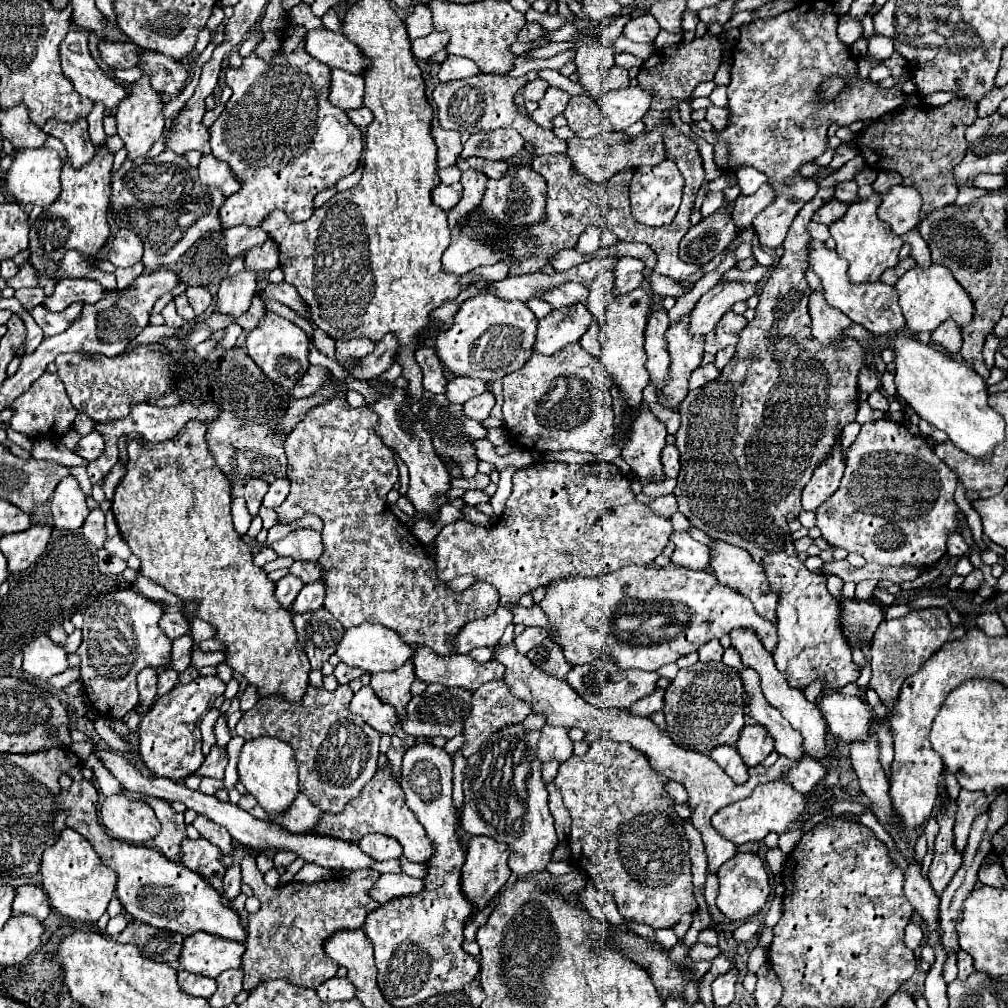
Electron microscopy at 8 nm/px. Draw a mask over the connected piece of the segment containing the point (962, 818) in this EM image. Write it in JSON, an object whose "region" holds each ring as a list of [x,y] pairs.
{"region":[[[961,790],[959,798],[957,798],[957,816],[955,816],[955,850],[957,850],[957,852],[963,852],[963,848],[965,848],[973,820],[975,820],[979,814],[987,812],[989,804],[991,804],[999,794],[1001,794],[1001,792],[995,792],[995,794],[991,794],[991,796],[981,794],[981,800],[979,800],[979,794],[977,794],[977,792]]]}

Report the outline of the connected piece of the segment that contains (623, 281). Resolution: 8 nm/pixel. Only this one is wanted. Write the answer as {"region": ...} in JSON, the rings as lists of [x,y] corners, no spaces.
{"region":[[[619,258],[615,264],[615,290],[621,294],[635,290],[645,280],[645,264],[639,258]]]}

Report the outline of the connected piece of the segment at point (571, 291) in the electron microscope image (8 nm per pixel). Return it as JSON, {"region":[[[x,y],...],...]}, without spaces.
{"region":[[[565,282],[557,288],[553,288],[551,292],[541,292],[541,296],[535,296],[537,300],[545,300],[547,304],[551,304],[553,308],[565,308],[569,304],[577,304],[583,302],[587,304],[589,298],[589,290],[583,284],[577,282]]]}

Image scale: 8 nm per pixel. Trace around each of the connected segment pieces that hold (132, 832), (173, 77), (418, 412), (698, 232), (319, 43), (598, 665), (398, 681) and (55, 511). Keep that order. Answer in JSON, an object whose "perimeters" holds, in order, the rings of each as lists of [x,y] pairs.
{"perimeters":[[[[119,794],[105,798],[101,804],[101,824],[113,838],[131,844],[145,844],[161,832],[161,824],[149,804],[133,802]]],[[[143,50],[139,68],[145,74],[149,74],[151,86],[161,94],[177,96],[187,84],[185,66],[177,60],[169,60],[169,56],[165,56],[165,54]]],[[[423,392],[423,398],[417,404],[411,406],[411,412],[417,416],[417,420],[423,422],[423,428],[433,438],[435,454],[441,458],[441,462],[447,468],[459,466],[461,468],[461,478],[473,478],[477,474],[477,464],[479,464],[473,442],[483,440],[487,436],[487,428],[483,428],[483,424],[479,420],[469,420],[463,414],[461,404],[449,404],[445,394]]],[[[727,200],[711,216],[691,226],[679,244],[679,257],[687,263],[706,264],[721,254],[737,234]]],[[[309,30],[305,38],[305,50],[319,62],[331,68],[341,68],[349,74],[363,76],[371,62],[349,42],[343,34],[331,30]]],[[[595,660],[593,664],[573,666],[565,680],[571,684],[573,690],[579,692],[579,696],[597,708],[629,708],[643,696],[651,694],[655,690],[655,682],[659,680],[657,672],[619,672],[613,668],[613,664]]],[[[405,662],[401,668],[393,670],[393,672],[377,672],[371,674],[371,688],[375,690],[375,694],[391,704],[399,718],[403,718],[405,714],[405,706],[411,700],[411,684],[415,680],[415,672],[413,672],[413,662]]],[[[65,476],[51,500],[51,514],[53,514],[53,524],[61,530],[77,530],[83,526],[89,508],[85,502],[85,494],[81,492],[79,482],[73,476]]]]}

